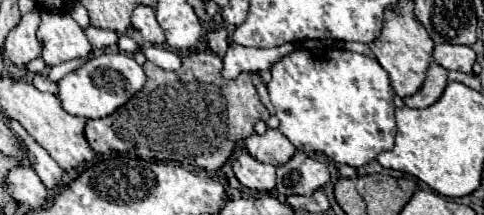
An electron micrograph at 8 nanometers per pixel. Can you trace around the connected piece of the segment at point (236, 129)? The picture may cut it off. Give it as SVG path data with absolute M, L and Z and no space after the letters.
M196 52L182 58L182 68L176 72L146 62L142 66L148 78L144 88L114 114L86 122L84 136L90 148L94 152L122 152L128 132L128 142L134 144L134 154L138 154L144 144L144 158L156 158L160 154L160 160L190 164L208 172L218 170L230 158L236 142L248 138L258 120L270 118L250 74L242 72L238 78L228 80L222 76L222 68L222 58L212 52Z

